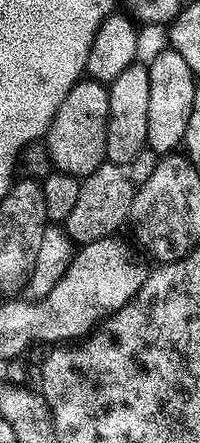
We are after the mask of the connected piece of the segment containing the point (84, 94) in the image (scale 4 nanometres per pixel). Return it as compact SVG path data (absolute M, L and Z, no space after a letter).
M91 79L77 81L75 87L62 99L46 134L48 154L59 172L79 179L86 178L98 166L105 164L104 148L108 130L108 91L101 82Z

